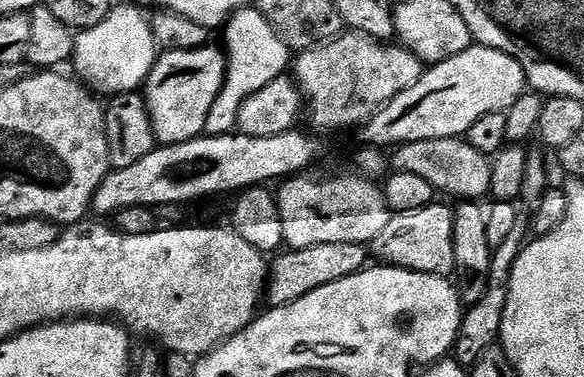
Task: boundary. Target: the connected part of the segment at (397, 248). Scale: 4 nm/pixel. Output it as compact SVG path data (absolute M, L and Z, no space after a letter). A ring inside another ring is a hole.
M433 203L418 211L406 211L393 215L378 235L370 243L373 258L383 264L394 265L398 269L409 269L415 273L438 275L451 278L456 271L454 263L454 235L452 234L453 210L444 205Z

